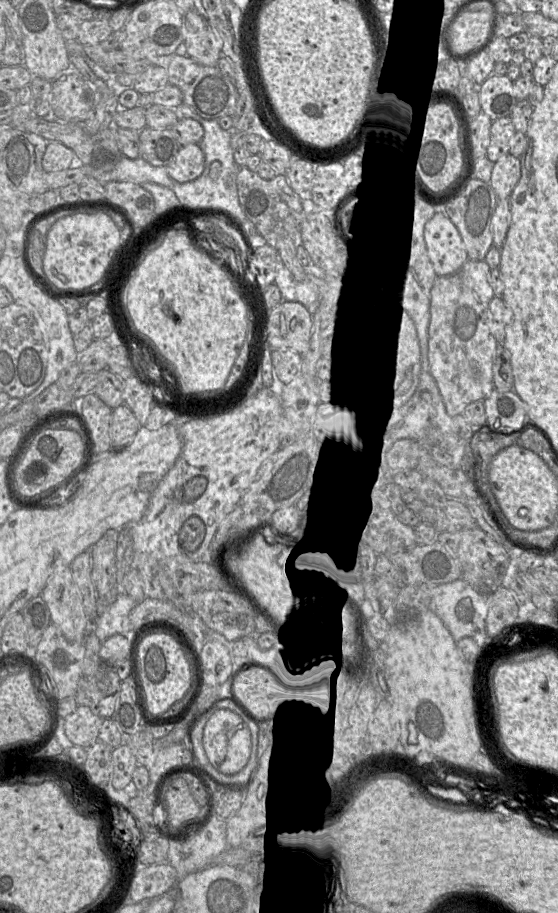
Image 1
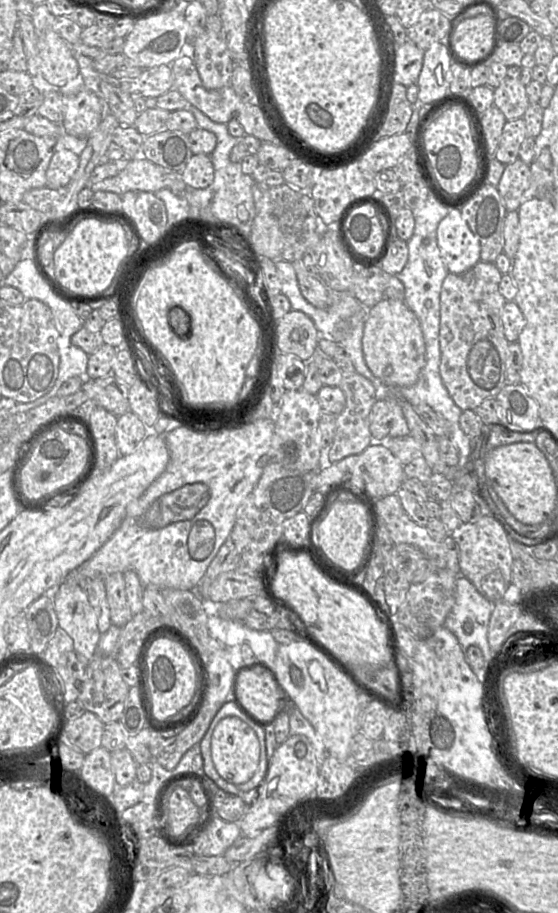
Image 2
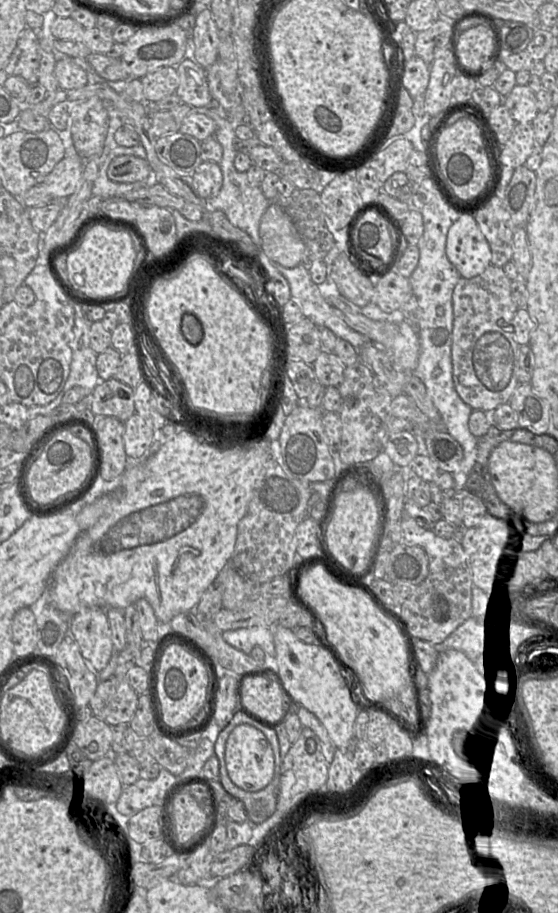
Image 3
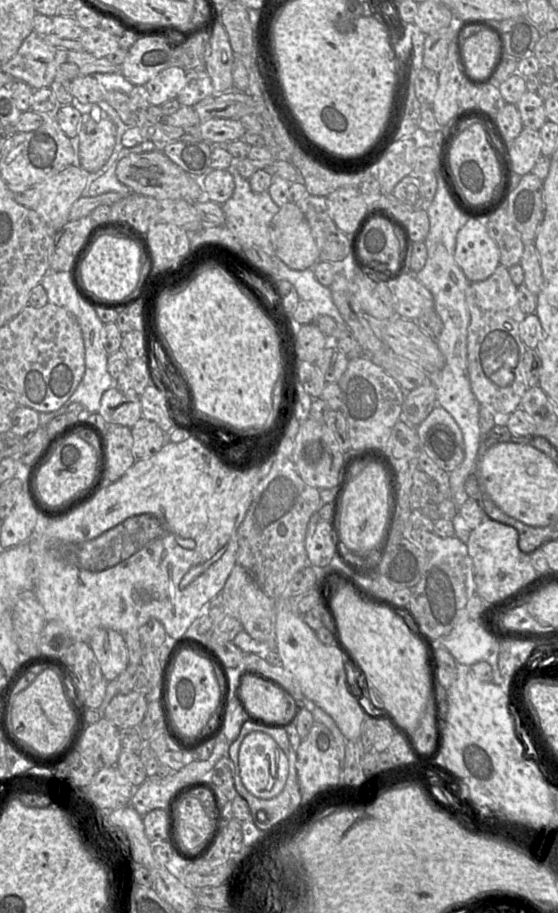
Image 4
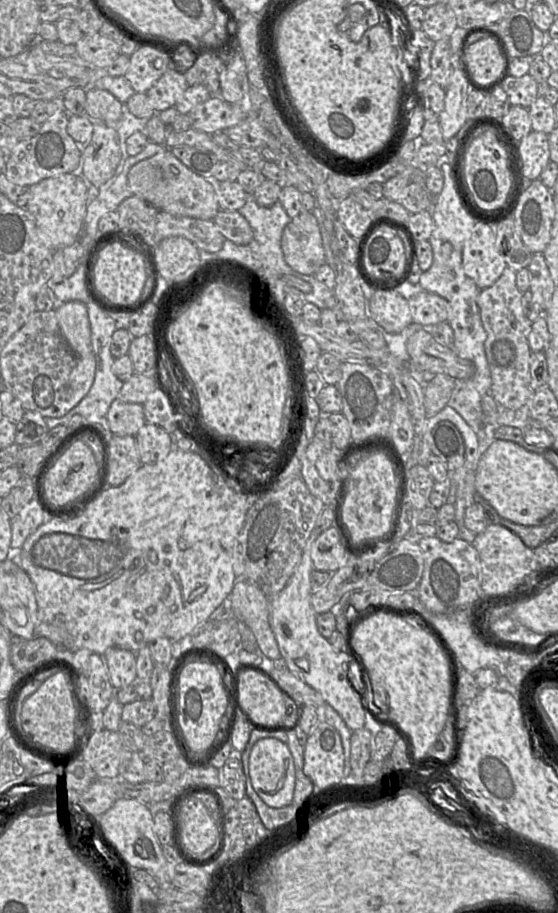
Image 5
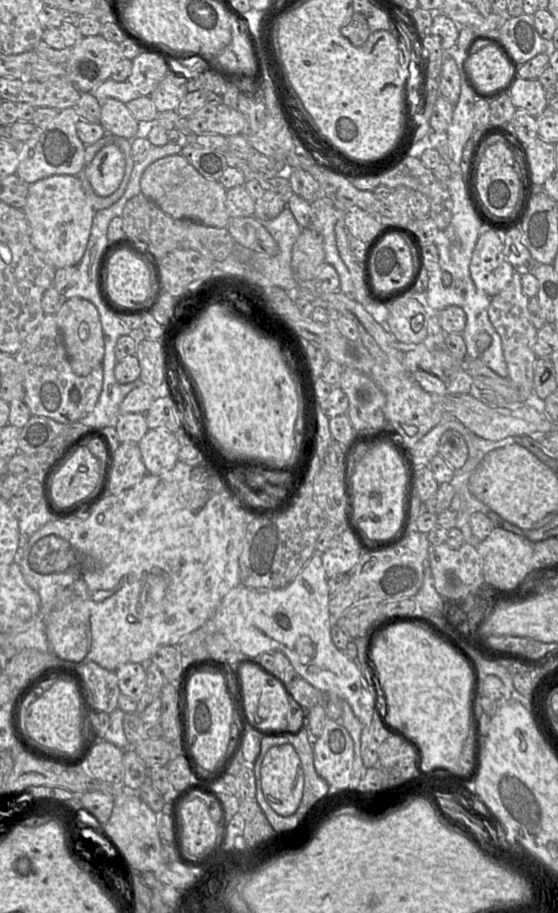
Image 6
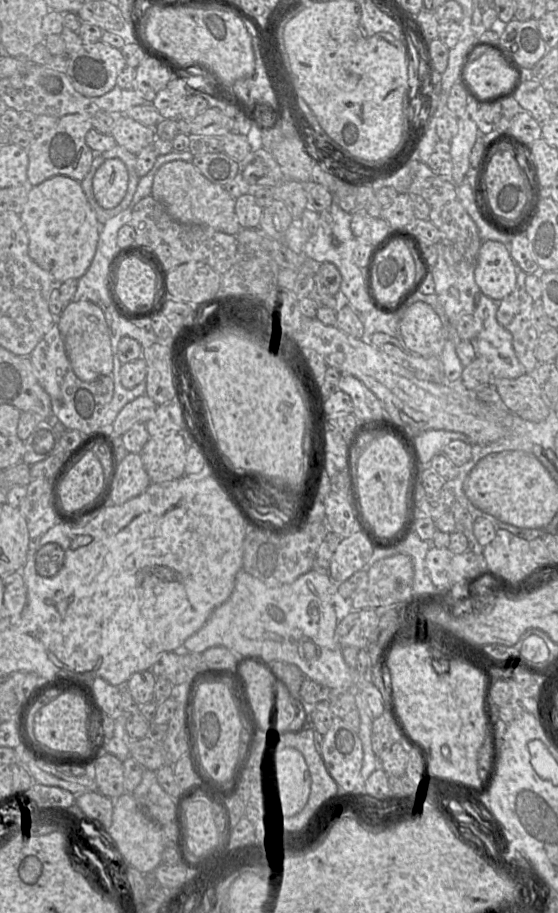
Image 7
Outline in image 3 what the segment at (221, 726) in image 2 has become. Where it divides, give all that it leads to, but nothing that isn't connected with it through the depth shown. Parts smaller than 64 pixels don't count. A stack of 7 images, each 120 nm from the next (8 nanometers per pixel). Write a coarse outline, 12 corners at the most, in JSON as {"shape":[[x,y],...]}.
{"shape":[[239,724],[225,743],[231,781],[249,792],[275,776],[263,732]]}

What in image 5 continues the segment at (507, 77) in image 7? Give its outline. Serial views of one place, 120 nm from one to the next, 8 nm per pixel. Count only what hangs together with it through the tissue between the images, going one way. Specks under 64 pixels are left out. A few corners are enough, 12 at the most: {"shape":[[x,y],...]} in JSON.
{"shape":[[491,38],[473,43],[467,62],[482,86],[505,68]]}

